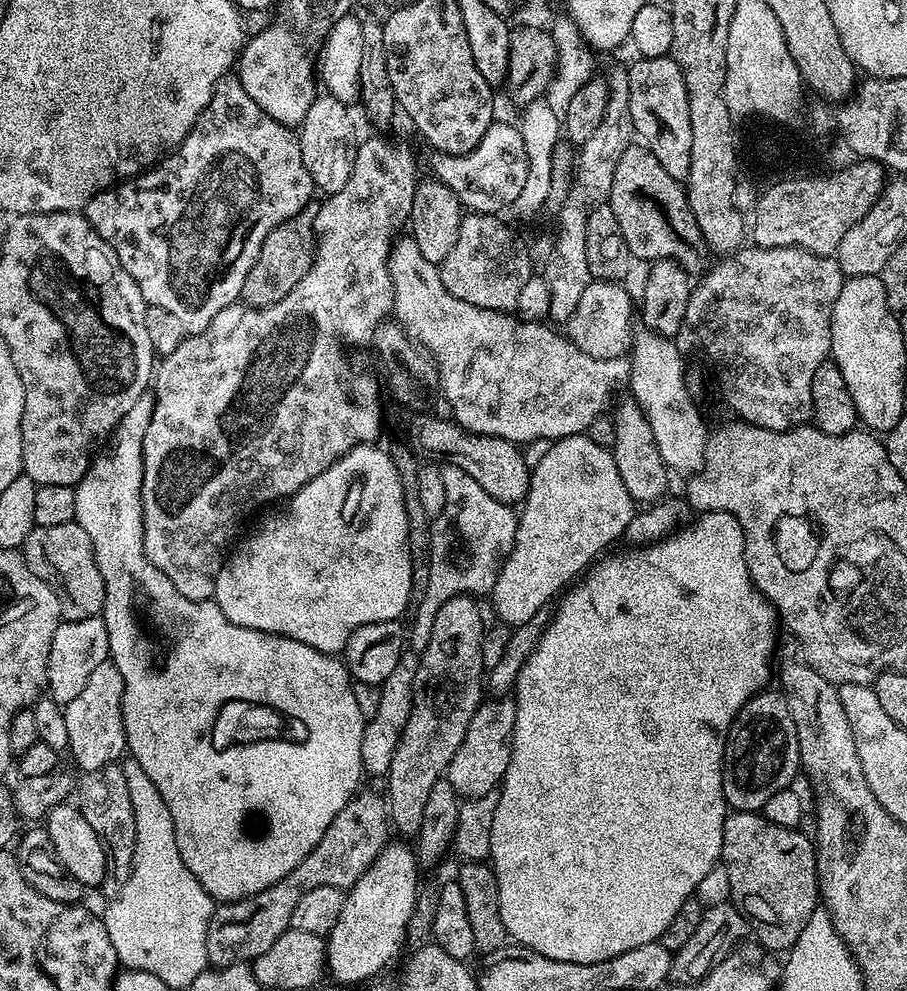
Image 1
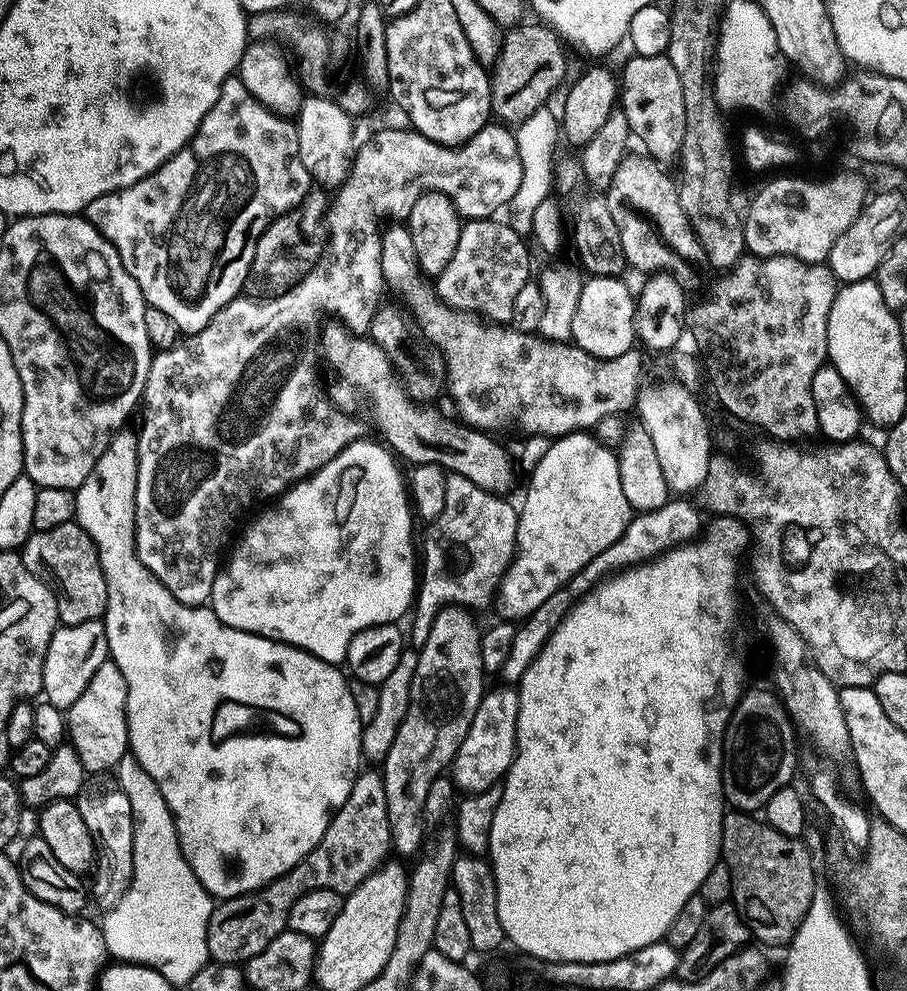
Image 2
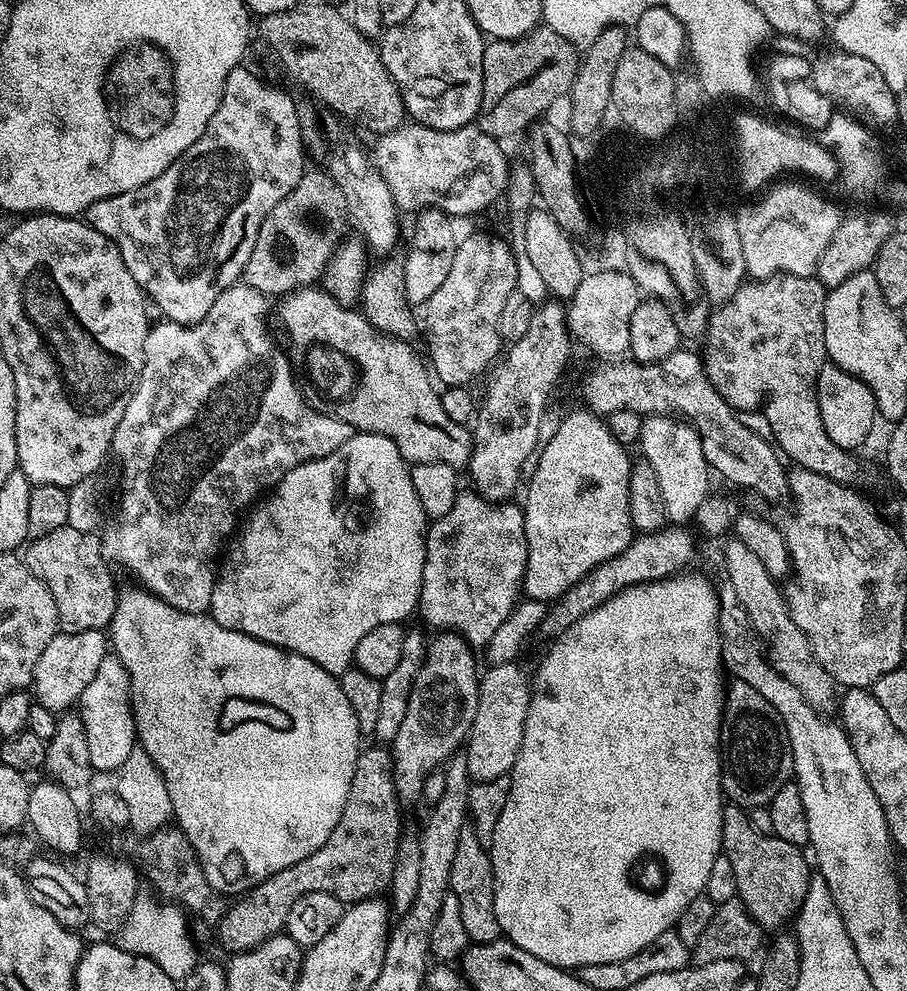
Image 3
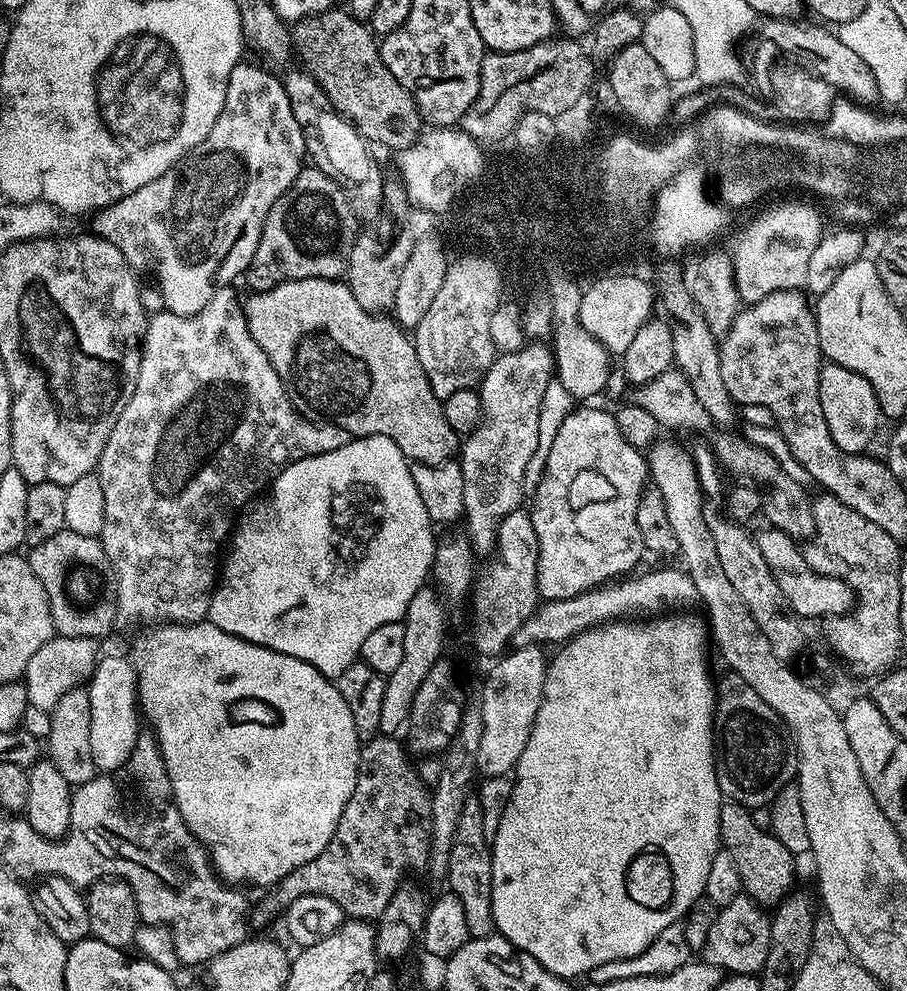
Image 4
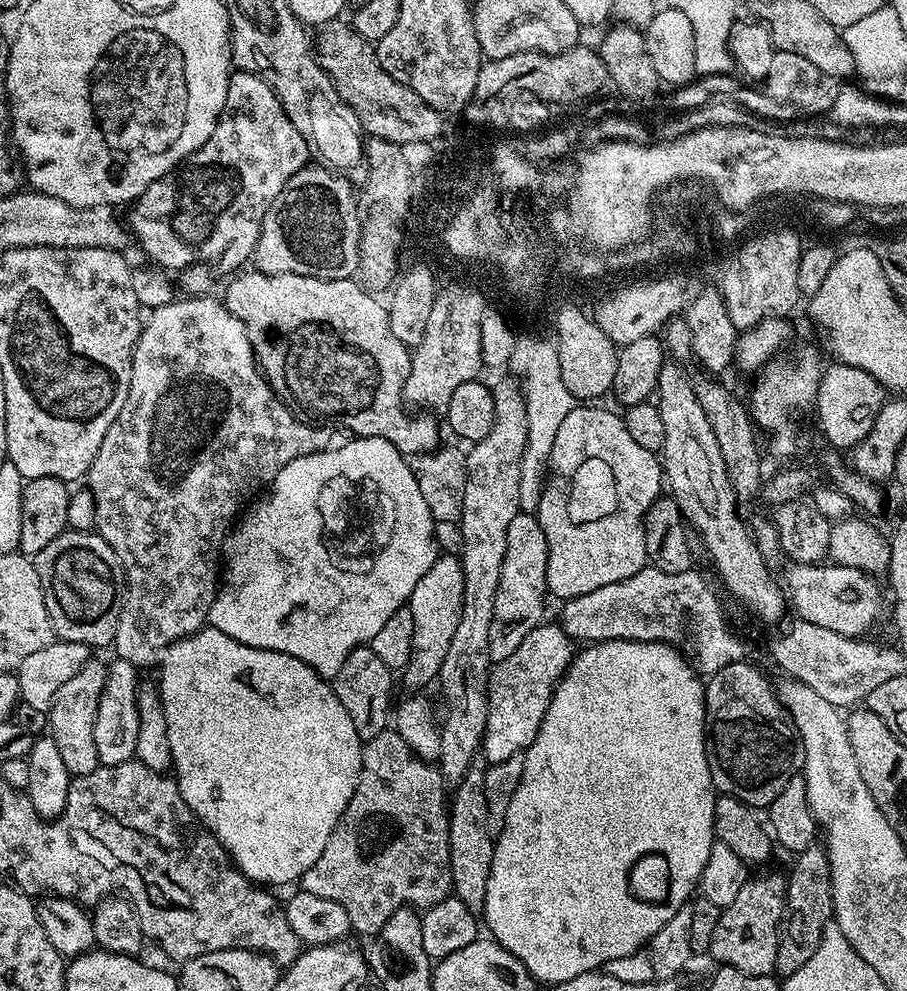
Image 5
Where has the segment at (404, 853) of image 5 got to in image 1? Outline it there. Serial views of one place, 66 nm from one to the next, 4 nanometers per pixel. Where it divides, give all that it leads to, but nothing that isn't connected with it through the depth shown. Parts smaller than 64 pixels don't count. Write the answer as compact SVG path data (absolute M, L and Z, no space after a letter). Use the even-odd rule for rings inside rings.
M357 791L338 810L338 814L330 822L330 826L322 834L322 838L274 886L262 890L253 896L247 896L245 900L224 902L213 911L208 929L206 930L206 954L209 965L219 970L231 964L242 964L255 961L256 957L266 954L274 942L282 933L288 931L294 906L298 906L302 894L314 890L318 886L334 886L345 890L353 888L366 874L366 870L378 858L378 854L389 843L390 817L383 795L376 792Z

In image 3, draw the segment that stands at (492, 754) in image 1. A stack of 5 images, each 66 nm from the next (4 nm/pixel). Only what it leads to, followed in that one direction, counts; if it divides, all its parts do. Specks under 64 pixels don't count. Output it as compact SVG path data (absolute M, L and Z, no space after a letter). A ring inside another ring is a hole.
M516 662L510 664L494 664L487 669L489 671L488 673L483 673L483 675L480 676L480 701L478 702L478 714L474 714L474 726L466 741L466 766L468 767L469 777L471 777L473 781L481 780L482 782L490 782L494 778L508 776L512 771L514 762L518 758L518 750L522 746L522 734L526 730L526 714L528 713L530 698L532 697L532 685L530 683L529 673L524 673L523 670L519 668L520 666L521 665Z

